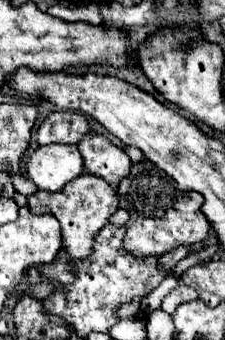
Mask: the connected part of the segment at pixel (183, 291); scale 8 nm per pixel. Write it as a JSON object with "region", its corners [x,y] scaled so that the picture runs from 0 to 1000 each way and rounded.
{"region":[[[796,835],[787,847],[769,847],[733,876],[724,876],[724,894],[716,894],[716,912],[760,924],[796,894],[813,888],[849,888],[876,876],[876,859],[822,835]]]}

